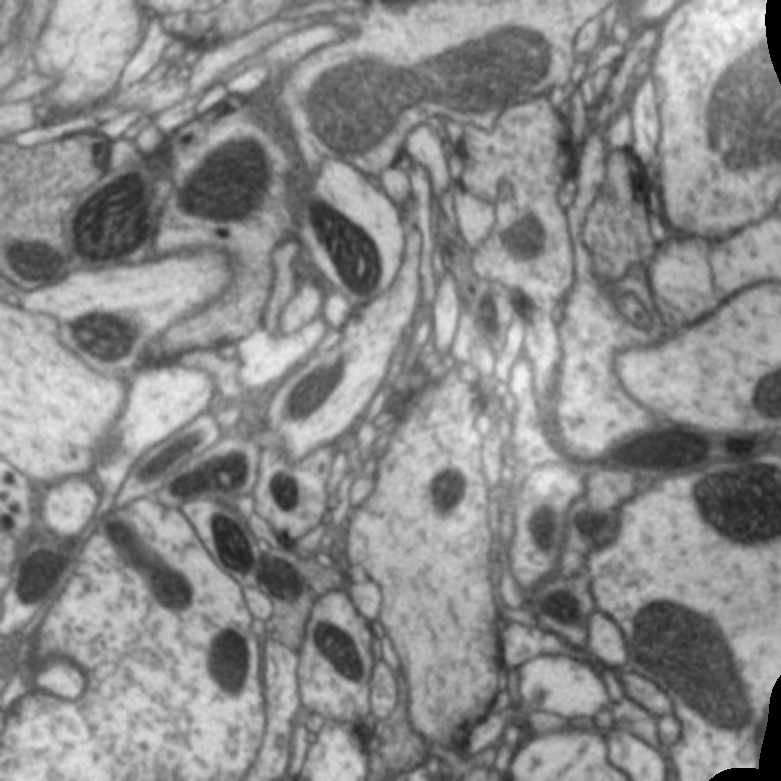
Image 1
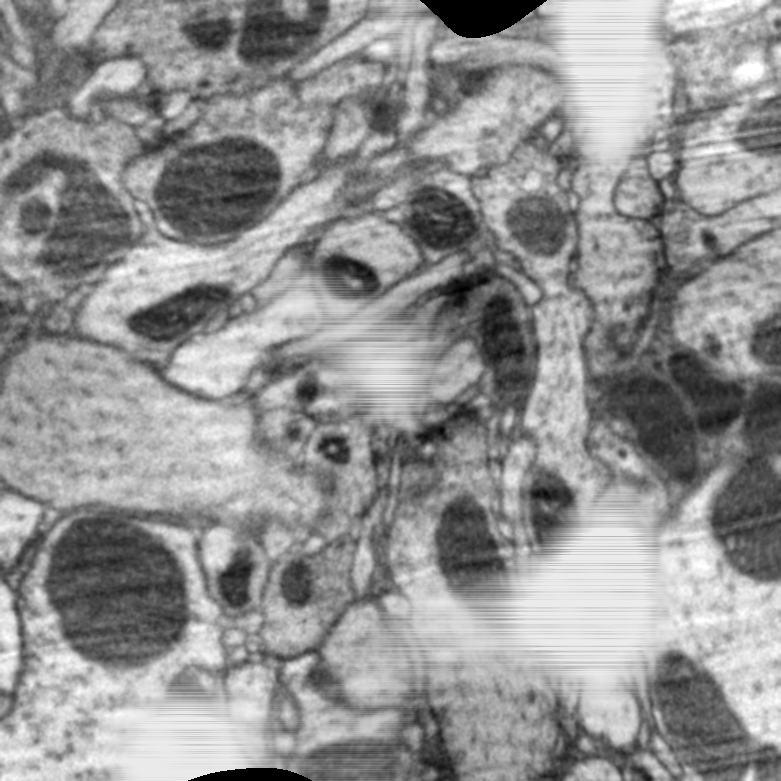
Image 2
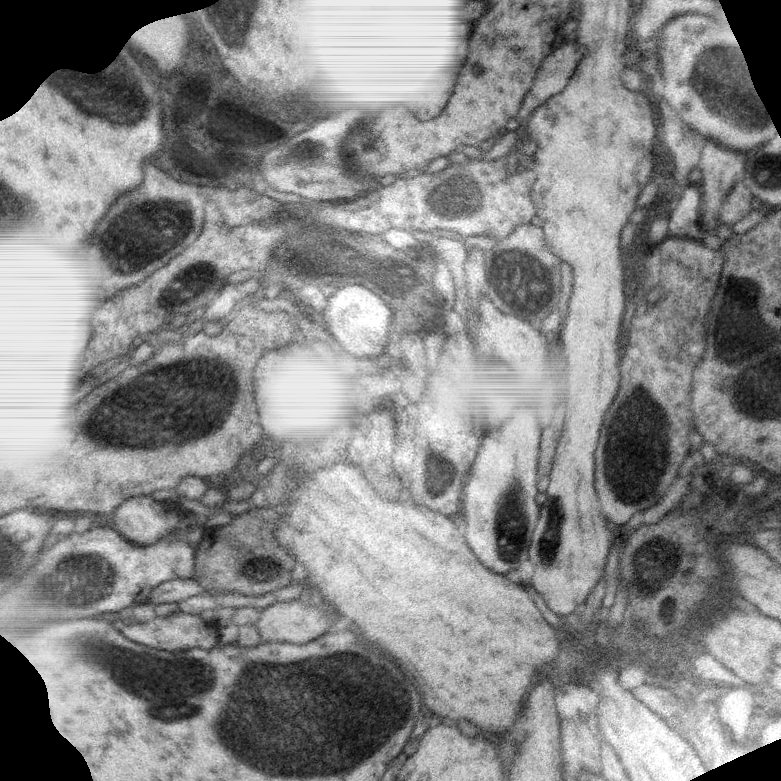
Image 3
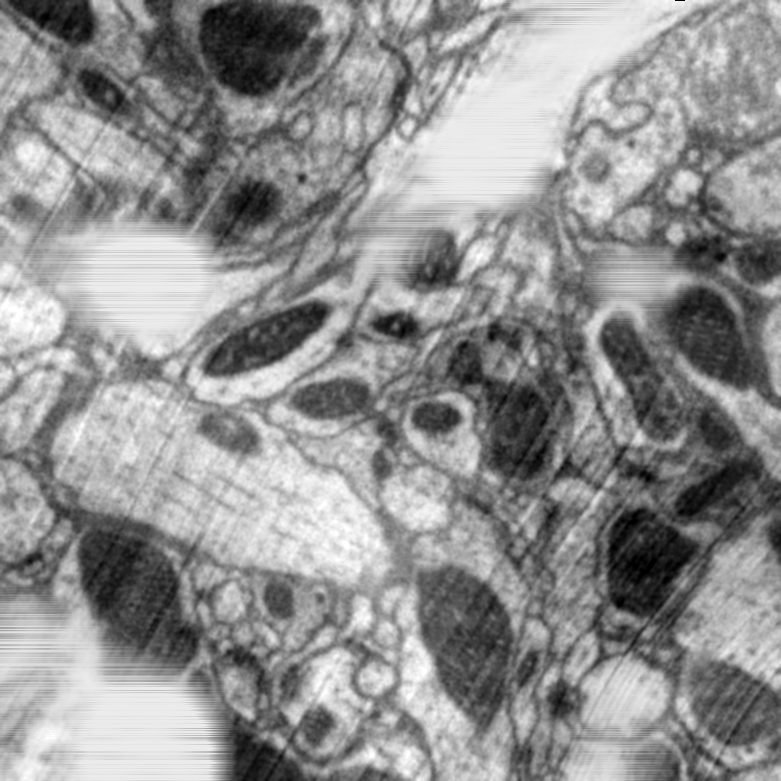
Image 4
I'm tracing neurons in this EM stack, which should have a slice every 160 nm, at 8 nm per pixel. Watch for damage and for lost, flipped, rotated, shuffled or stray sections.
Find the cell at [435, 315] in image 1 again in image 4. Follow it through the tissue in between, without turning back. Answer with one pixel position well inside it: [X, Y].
[436, 428]

